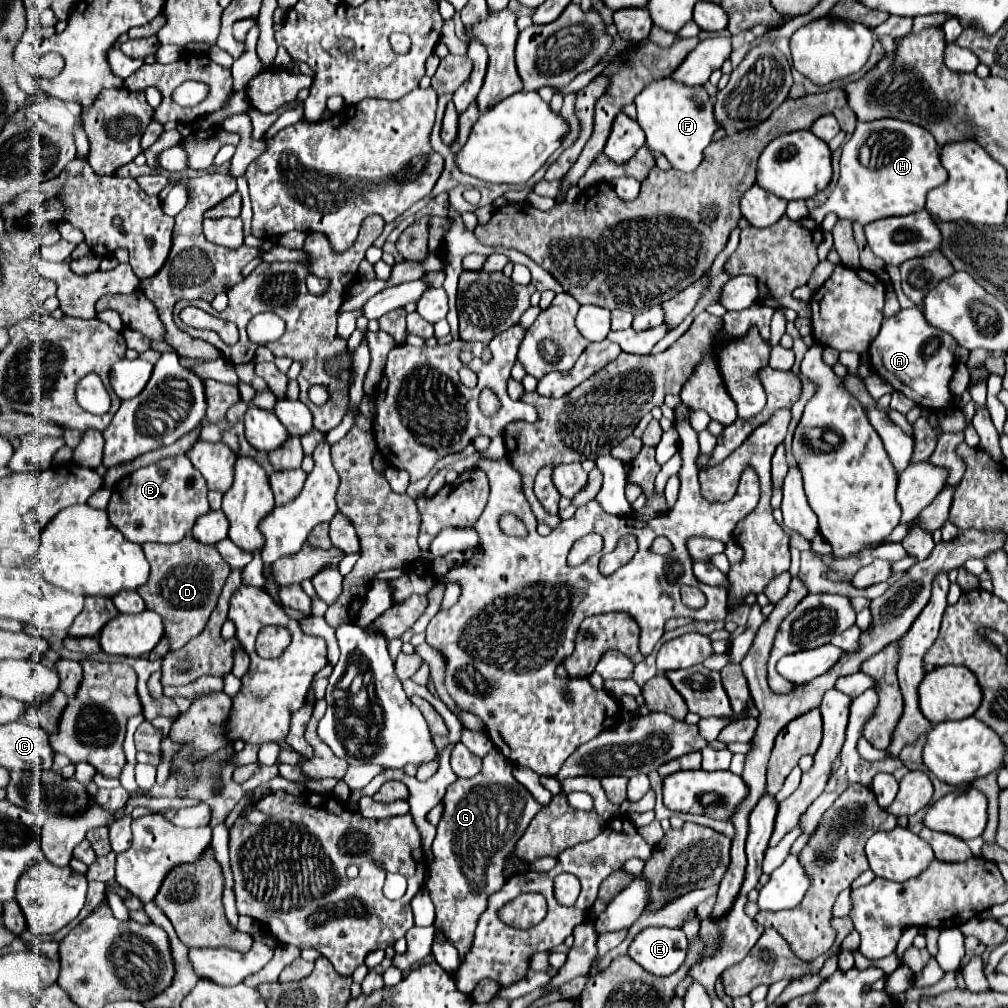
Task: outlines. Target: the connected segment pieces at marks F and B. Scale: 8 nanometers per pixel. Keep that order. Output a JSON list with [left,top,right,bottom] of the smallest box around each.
[[634,78,722,172],[108,456,210,544]]

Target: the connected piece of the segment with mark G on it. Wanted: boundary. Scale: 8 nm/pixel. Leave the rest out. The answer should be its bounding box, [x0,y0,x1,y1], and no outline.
[426,750,542,958]

